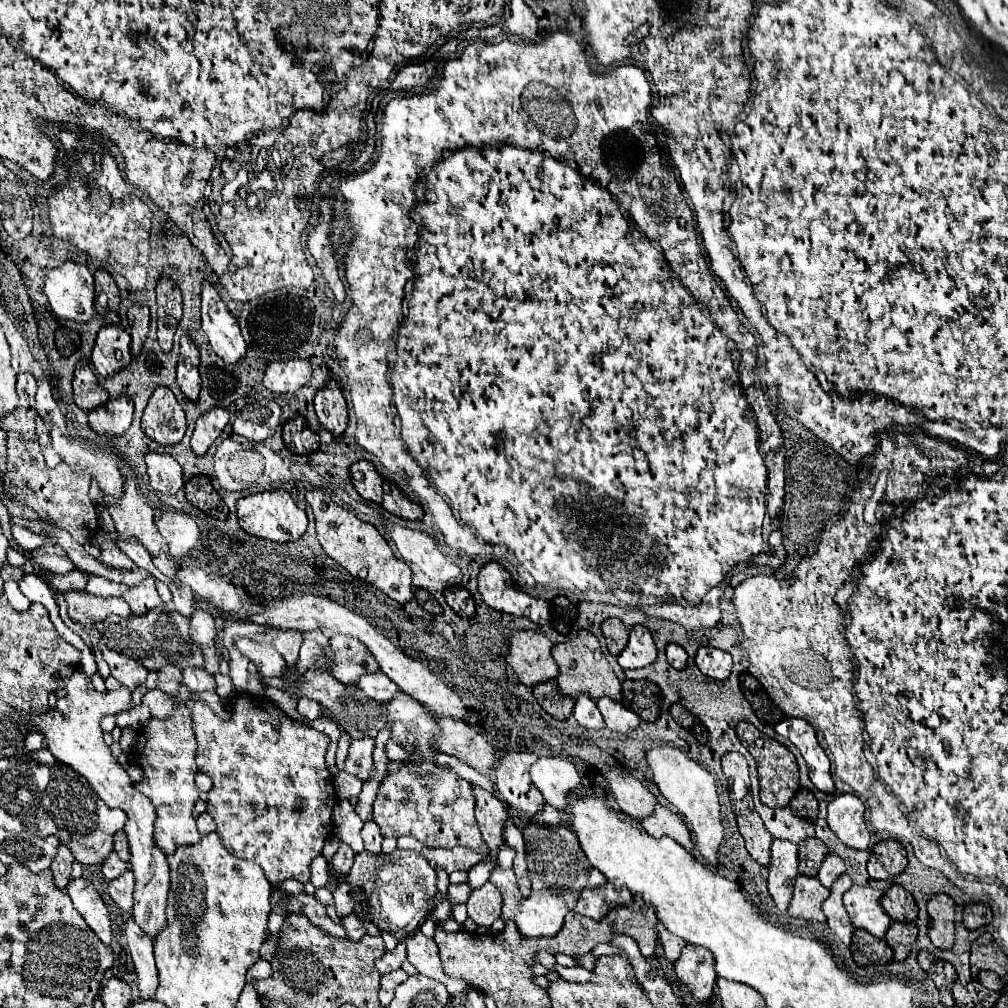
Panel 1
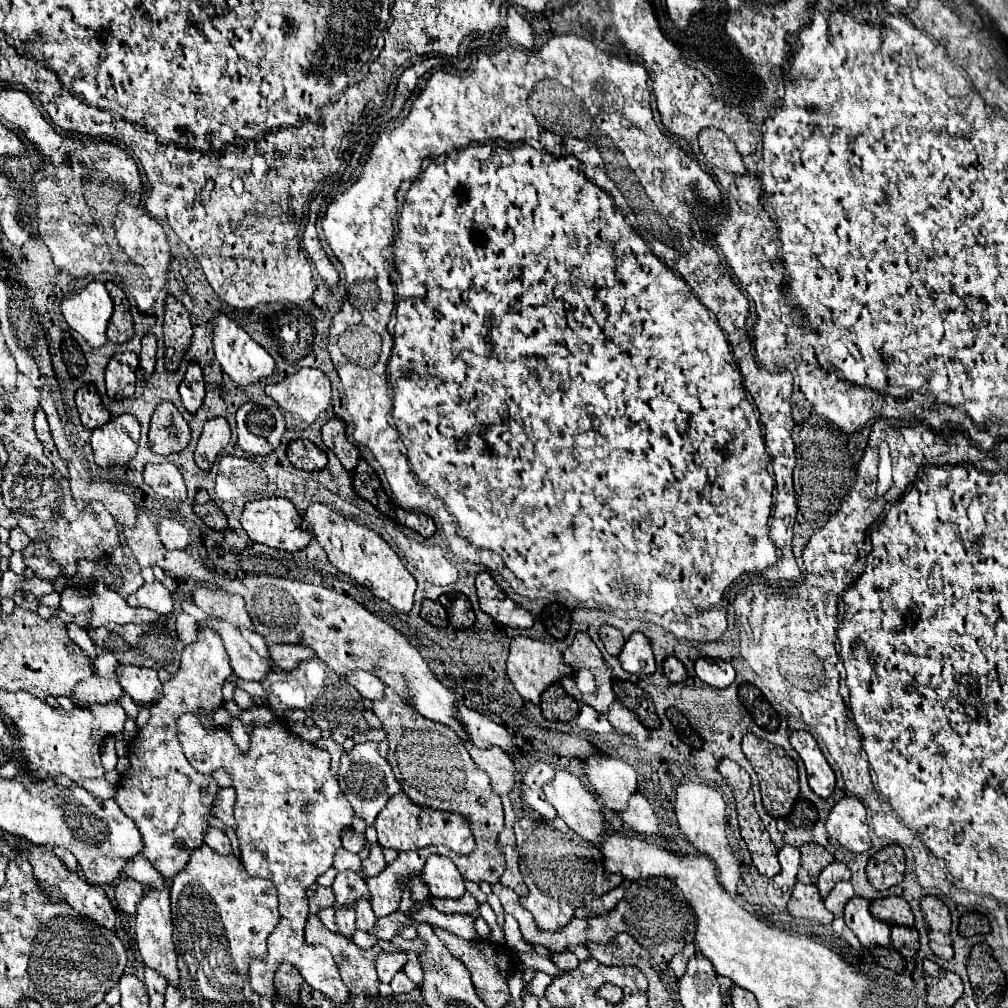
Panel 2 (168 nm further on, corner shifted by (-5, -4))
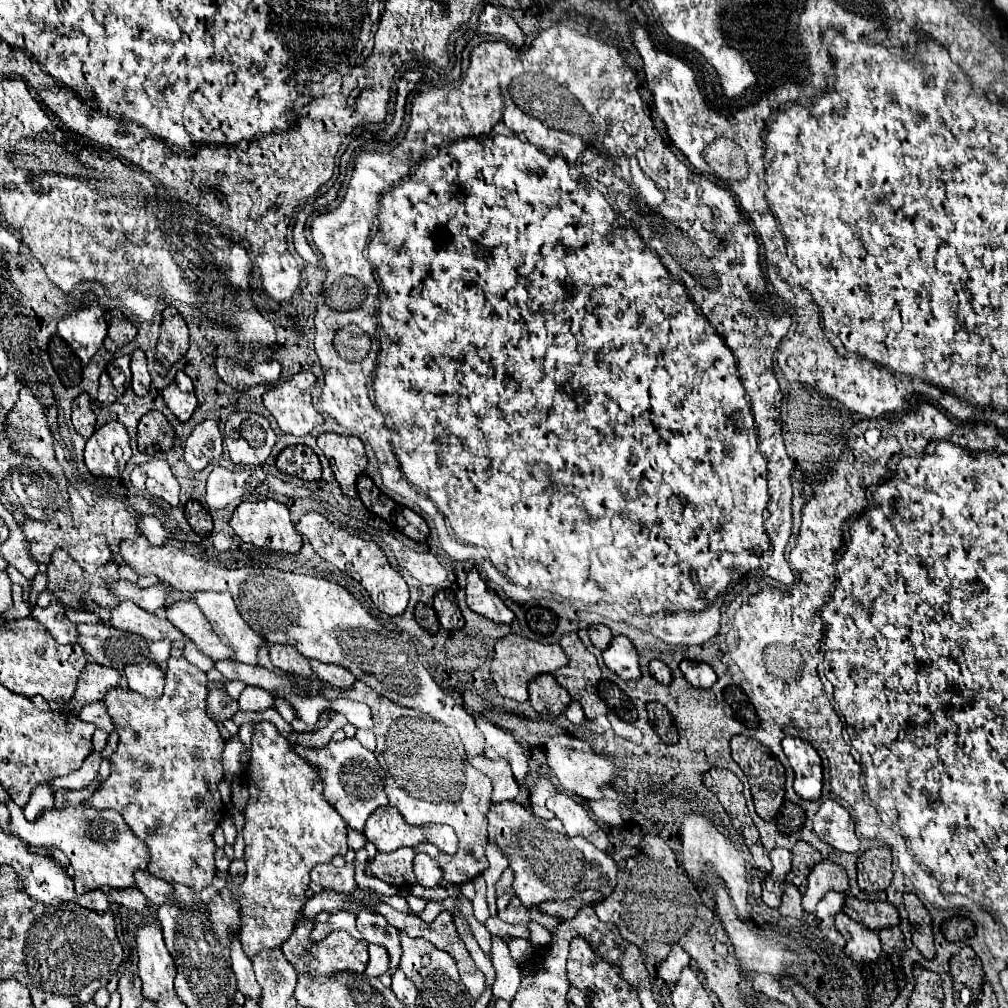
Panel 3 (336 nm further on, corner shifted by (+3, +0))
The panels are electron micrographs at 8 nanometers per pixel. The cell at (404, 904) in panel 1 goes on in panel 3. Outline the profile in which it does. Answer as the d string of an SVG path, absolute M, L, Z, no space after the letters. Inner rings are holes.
M348 829L348 847L354 849L354 851L358 851L358 849L362 849L364 845L366 845L366 837L364 837L364 833L354 831L354 829Z

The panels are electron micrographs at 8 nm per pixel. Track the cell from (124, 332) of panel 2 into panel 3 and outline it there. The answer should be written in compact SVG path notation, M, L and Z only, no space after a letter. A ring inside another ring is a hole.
M110 309L106 313L106 321L108 321L108 337L104 341L106 351L116 351L116 349L128 345L138 333L136 327L118 309Z

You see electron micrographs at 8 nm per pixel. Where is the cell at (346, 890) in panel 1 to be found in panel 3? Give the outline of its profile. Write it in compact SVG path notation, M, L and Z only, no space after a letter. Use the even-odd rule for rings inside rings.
M364 909L356 917L356 925L368 943L386 947L386 951L390 955L390 973L396 971L398 963L400 963L400 955L402 955L400 933L394 927L390 927L382 915L374 915Z

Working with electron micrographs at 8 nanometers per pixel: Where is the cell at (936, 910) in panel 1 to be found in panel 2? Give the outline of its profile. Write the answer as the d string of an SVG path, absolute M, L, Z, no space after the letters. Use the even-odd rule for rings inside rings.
M926 895L920 901L926 925L928 925L928 937L932 951L942 959L952 959L952 939L950 939L950 911L944 905L944 901L936 895Z

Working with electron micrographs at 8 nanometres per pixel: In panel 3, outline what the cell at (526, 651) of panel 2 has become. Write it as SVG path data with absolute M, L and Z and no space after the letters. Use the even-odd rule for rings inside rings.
M512 633L512 635L506 635L506 637L496 641L490 673L492 673L492 679L494 679L494 685L496 685L498 693L502 697L524 703L524 701L528 701L528 683L536 675L554 673L556 669L566 667L566 665L568 665L568 657L558 643L544 645L544 643L538 643L538 641L532 641L532 639L526 639L522 635Z

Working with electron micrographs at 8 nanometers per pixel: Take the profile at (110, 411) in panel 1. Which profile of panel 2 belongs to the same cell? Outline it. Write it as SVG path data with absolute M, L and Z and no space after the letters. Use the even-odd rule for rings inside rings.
M132 415L112 417L106 425L92 431L94 459L100 467L128 463L140 441L140 423Z

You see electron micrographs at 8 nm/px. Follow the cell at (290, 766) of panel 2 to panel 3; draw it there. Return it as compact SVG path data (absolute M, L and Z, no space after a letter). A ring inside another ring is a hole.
M268 721L254 725L252 735L252 759L248 765L246 787L250 801L244 811L244 841L246 841L246 879L242 885L230 885L232 895L240 899L240 941L248 957L264 949L280 947L292 933L302 905L306 903L306 889L310 883L310 871L318 863L330 863L334 855L346 855L346 823L322 797L322 781L308 763L292 751L292 745L276 731Z

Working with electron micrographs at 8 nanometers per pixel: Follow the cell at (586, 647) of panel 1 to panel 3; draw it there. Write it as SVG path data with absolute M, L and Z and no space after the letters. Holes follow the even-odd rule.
M566 633L560 641L564 653L568 655L568 665L556 671L558 683L578 701L588 719L596 719L598 715L606 715L608 707L598 695L600 667L596 657L584 647L576 633Z

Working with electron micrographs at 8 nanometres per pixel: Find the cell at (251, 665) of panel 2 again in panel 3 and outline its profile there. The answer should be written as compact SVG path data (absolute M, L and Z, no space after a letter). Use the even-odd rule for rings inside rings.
M194 601L172 603L162 611L162 617L172 621L174 627L178 627L190 641L194 641L194 645L210 659L230 661L234 657L234 651L220 641L220 637L212 631L212 625L208 623L208 619L204 619L204 613L200 611L200 607L196 607Z

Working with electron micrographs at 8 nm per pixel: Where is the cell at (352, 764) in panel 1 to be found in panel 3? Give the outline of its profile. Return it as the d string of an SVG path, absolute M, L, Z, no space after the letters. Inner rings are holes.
M344 739L342 743L330 741L322 749L304 749L300 745L292 745L296 755L306 759L320 775L324 783L324 799L340 813L348 827L362 831L366 819L378 809L388 805L388 797L384 793L384 771L378 765L372 751L364 749L358 739Z

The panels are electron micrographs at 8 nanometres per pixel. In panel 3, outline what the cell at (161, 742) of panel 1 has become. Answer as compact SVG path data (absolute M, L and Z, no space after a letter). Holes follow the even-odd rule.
M170 657L168 659L168 671L166 671L166 685L164 685L164 695L160 699L146 699L130 689L120 689L120 687L112 687L106 695L104 695L104 703L108 709L108 715L114 723L114 731L118 733L118 749L112 753L110 757L110 777L94 791L94 795L86 801L86 805L92 805L96 809L110 809L114 807L122 817L126 817L126 823L130 825L130 829L136 833L136 837L140 837L142 841L146 841L148 851L150 851L150 865L148 871L158 877L164 879L168 883L180 883L190 887L192 891L202 891L204 887L208 887L208 883L212 883L214 875L216 875L216 865L214 865L214 851L216 845L212 841L212 833L218 827L218 823L222 821L222 813L224 813L224 805L220 801L220 793L218 793L218 781L224 777L224 769L222 769L222 749L224 749L224 739L218 733L216 723L206 715L204 707L206 707L206 697L208 697L208 689L206 689L206 673L202 673L198 667L190 665L184 657Z

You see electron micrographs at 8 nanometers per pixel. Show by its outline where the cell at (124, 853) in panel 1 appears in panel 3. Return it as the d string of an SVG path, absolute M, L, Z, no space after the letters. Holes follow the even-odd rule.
M136 871L136 887L156 905L164 905L168 901L176 903L176 897L172 893L172 885L164 883L160 879L156 879L154 875L150 875L148 871Z

